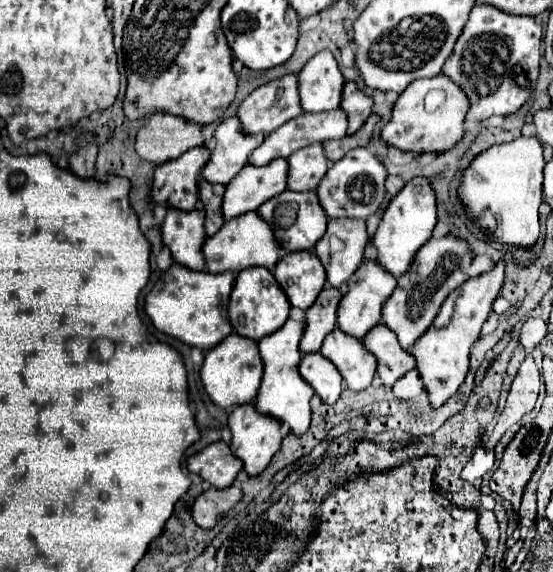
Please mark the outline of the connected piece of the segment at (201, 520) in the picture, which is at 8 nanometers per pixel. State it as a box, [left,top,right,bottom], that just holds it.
[192,487,242,529]

